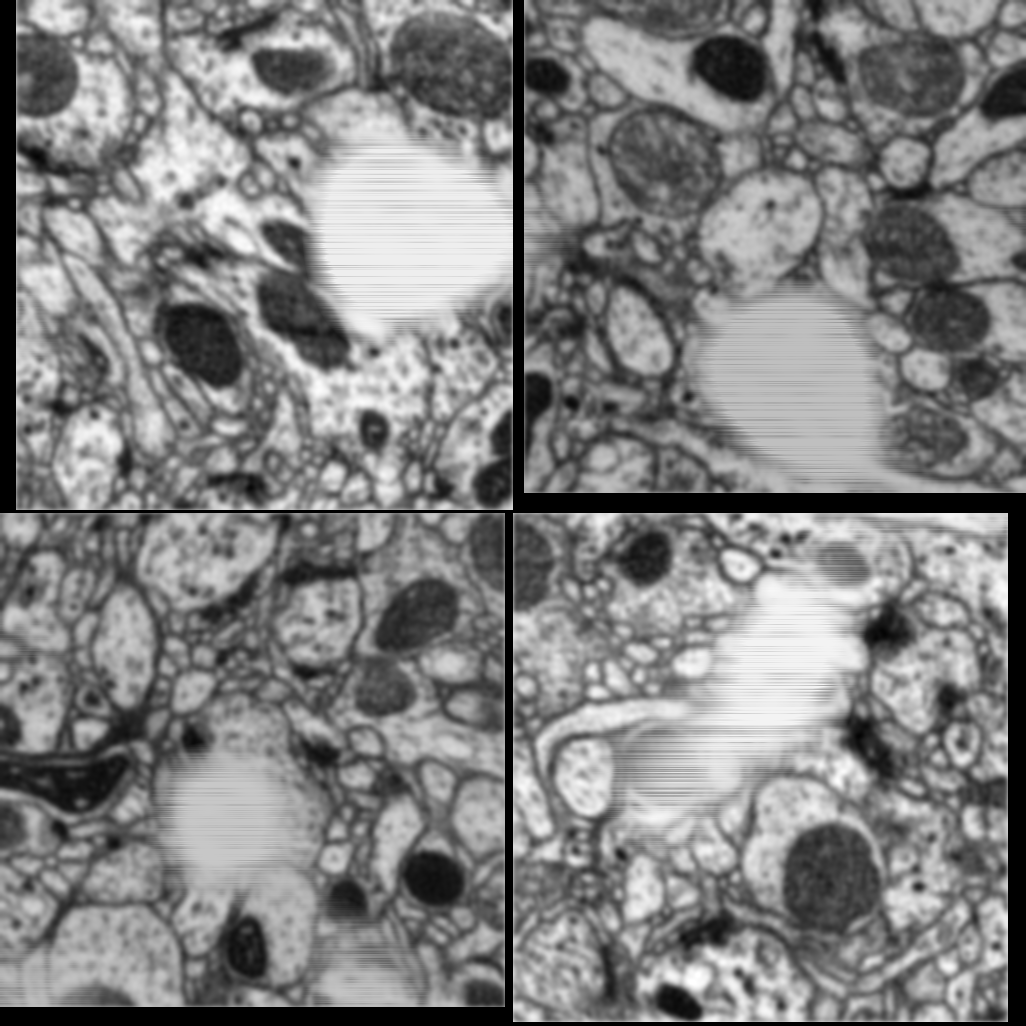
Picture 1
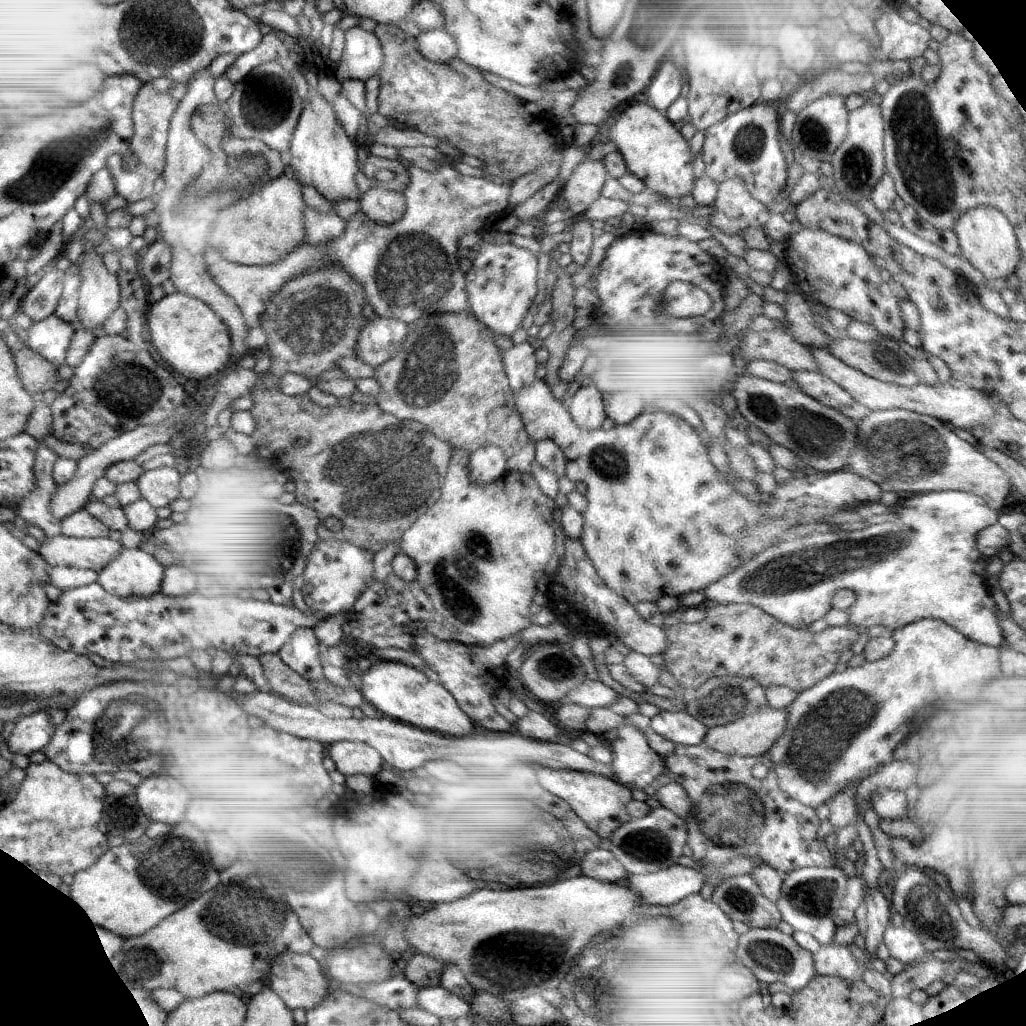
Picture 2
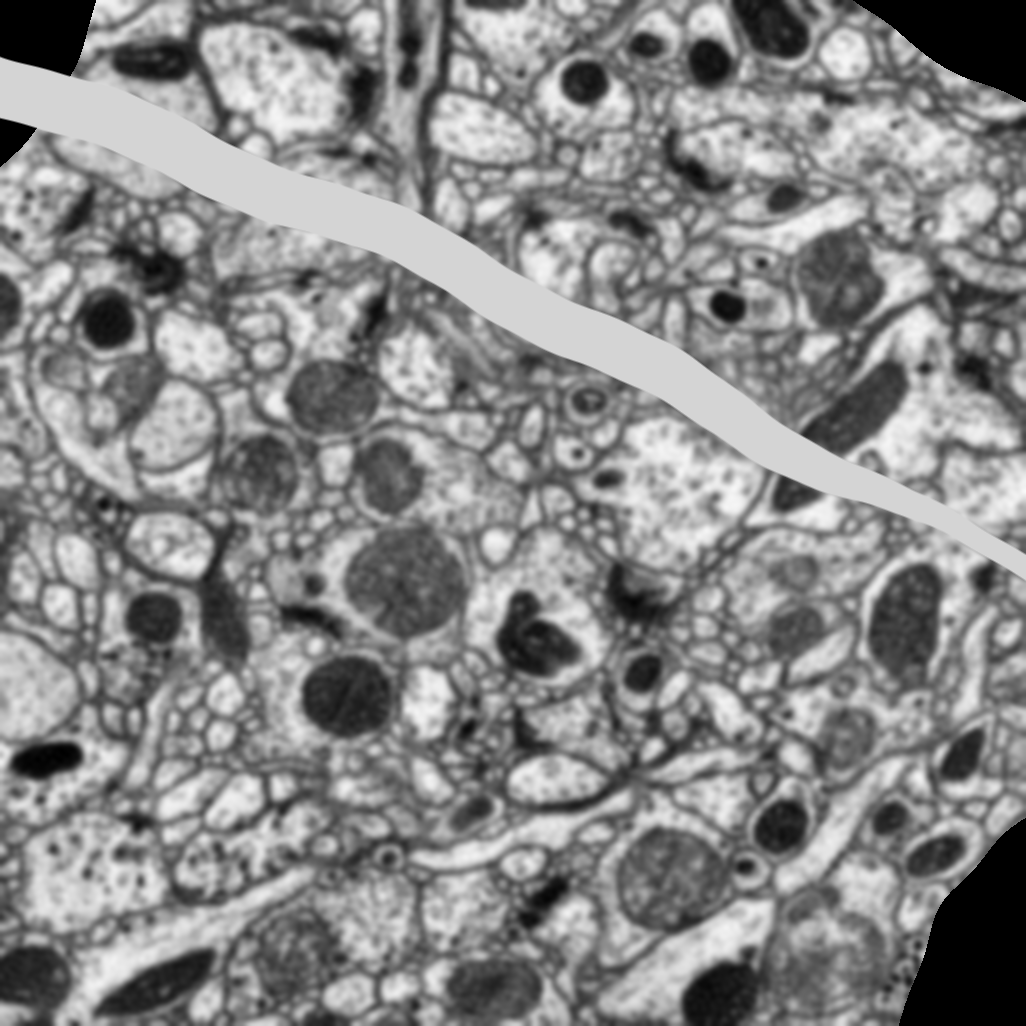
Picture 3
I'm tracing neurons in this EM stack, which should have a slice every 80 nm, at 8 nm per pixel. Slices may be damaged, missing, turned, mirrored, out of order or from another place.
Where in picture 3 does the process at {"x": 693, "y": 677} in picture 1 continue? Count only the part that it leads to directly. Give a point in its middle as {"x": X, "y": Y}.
{"x": 224, "y": 697}

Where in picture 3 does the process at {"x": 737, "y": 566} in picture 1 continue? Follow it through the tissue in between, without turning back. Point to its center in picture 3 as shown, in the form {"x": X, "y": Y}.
{"x": 283, "y": 787}

